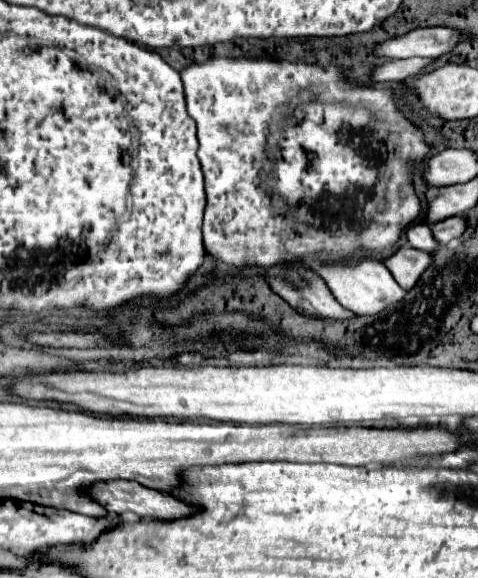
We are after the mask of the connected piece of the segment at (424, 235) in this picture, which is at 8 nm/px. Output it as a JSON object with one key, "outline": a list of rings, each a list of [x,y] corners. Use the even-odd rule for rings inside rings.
{"outline":[[[412,224],[406,230],[406,240],[412,248],[426,250],[426,252],[436,252],[436,248],[440,248],[440,244],[436,244],[428,224]]]}

